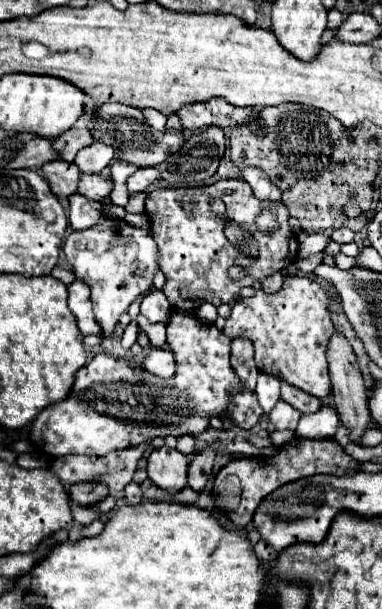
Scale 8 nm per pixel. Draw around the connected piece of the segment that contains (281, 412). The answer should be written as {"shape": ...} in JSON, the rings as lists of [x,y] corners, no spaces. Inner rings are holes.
{"shape":[[[280,401],[270,413],[270,423],[276,427],[276,429],[290,429],[294,431],[296,425],[298,425],[298,419],[302,417],[294,407],[290,407],[286,401]]]}

